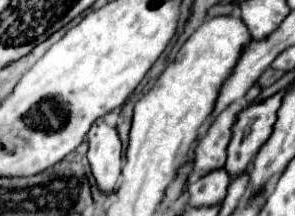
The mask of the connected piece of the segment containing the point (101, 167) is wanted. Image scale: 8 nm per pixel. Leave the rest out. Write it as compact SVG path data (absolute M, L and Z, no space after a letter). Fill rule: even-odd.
M102 118L96 120L88 132L88 160L98 188L104 192L114 190L122 172L120 136L118 130Z

